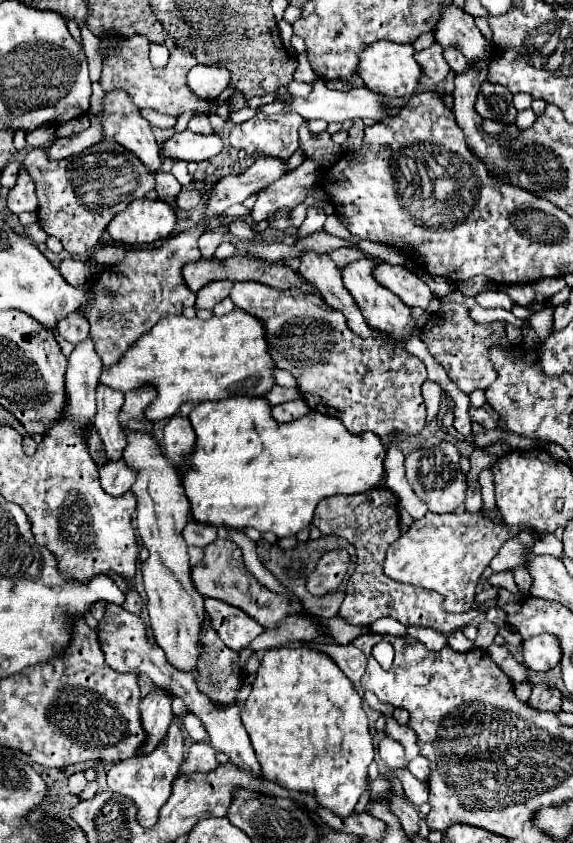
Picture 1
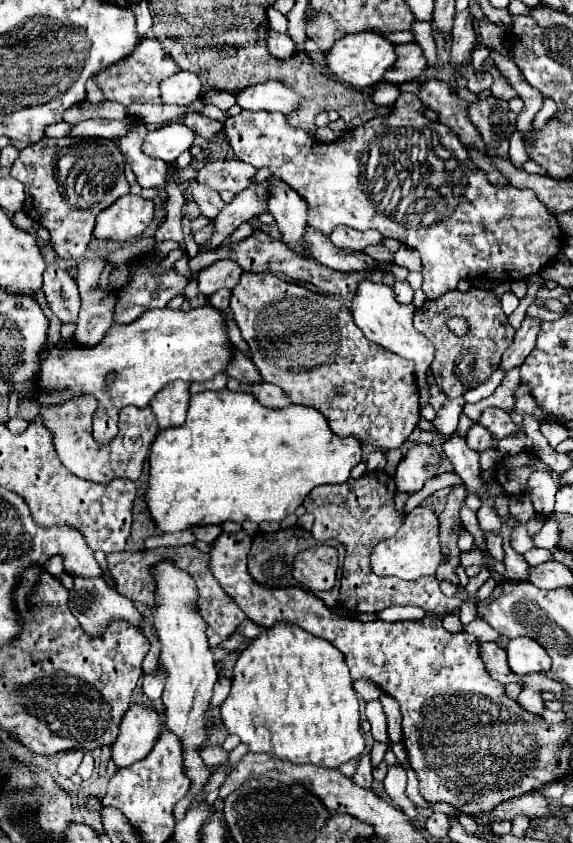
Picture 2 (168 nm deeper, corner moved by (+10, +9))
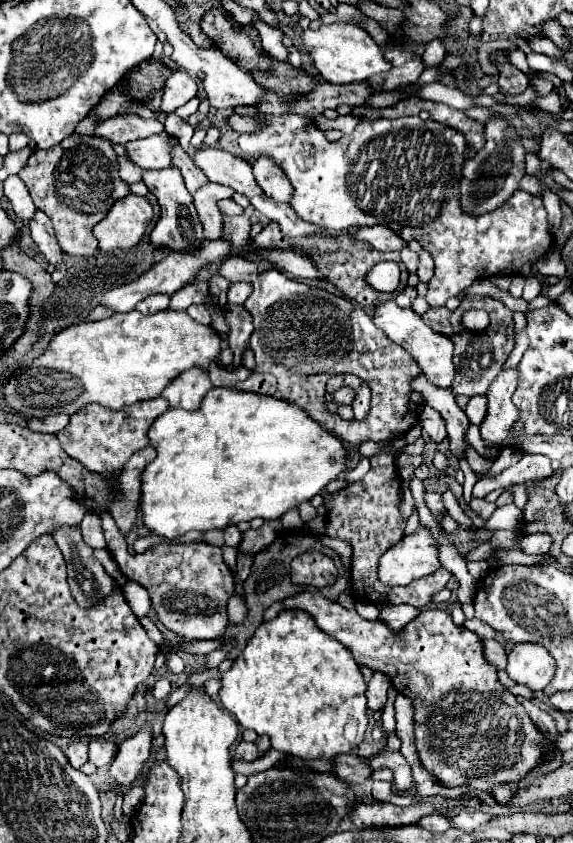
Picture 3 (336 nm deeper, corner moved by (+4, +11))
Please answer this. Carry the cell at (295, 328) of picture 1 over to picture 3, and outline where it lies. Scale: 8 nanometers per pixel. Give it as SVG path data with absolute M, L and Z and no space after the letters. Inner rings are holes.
M264 270L258 274L256 282L252 284L254 290L244 302L244 308L252 314L252 318L260 318L262 324L254 326L254 332L250 336L250 350L256 356L256 372L268 372L278 378L278 392L284 400L294 402L296 406L304 408L316 422L320 422L326 430L334 432L340 440L356 446L362 442L384 442L392 438L404 436L418 420L424 406L422 394L412 388L412 382L420 376L418 364L412 360L412 356L392 340L386 340L378 328L374 328L372 316L366 314L358 304L352 300L346 300L344 296L336 296L332 292L312 288L306 284L300 284L296 280L286 278L280 270ZM332 374L354 374L362 378L372 392L370 412L364 420L342 420L338 414L330 414L326 408L326 382ZM414 394L414 418L410 420L410 396Z

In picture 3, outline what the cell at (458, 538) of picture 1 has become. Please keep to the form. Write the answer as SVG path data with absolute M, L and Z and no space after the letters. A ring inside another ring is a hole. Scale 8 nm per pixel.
M420 524L380 556L378 578L386 586L406 586L422 576L434 574L438 568L442 564L436 552L436 538Z

